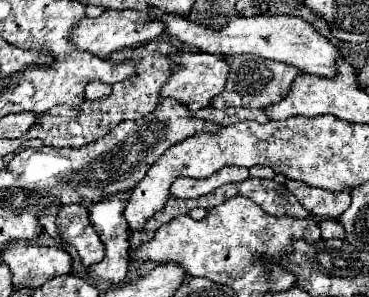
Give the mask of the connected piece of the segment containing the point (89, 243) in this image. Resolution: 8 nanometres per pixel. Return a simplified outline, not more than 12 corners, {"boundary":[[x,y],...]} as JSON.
{"boundary":[[62,205],[56,227],[86,269],[104,259],[88,209]]}

